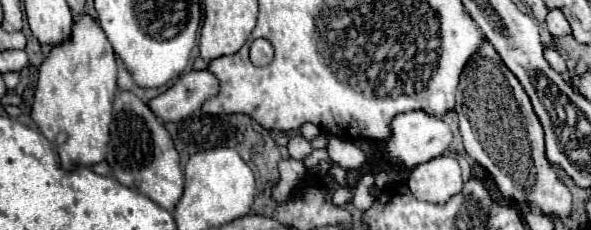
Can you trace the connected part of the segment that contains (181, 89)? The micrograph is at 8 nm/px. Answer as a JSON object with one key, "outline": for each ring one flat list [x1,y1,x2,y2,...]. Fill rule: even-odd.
{"outline":[[190,71,162,95,148,101,152,113,162,121,180,121,190,117,200,105,218,93,218,79,210,71]]}

